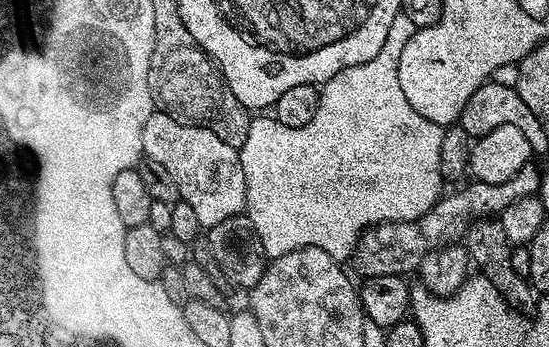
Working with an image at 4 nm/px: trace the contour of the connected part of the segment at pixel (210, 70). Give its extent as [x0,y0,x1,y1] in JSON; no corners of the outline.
[159,45,249,125]

